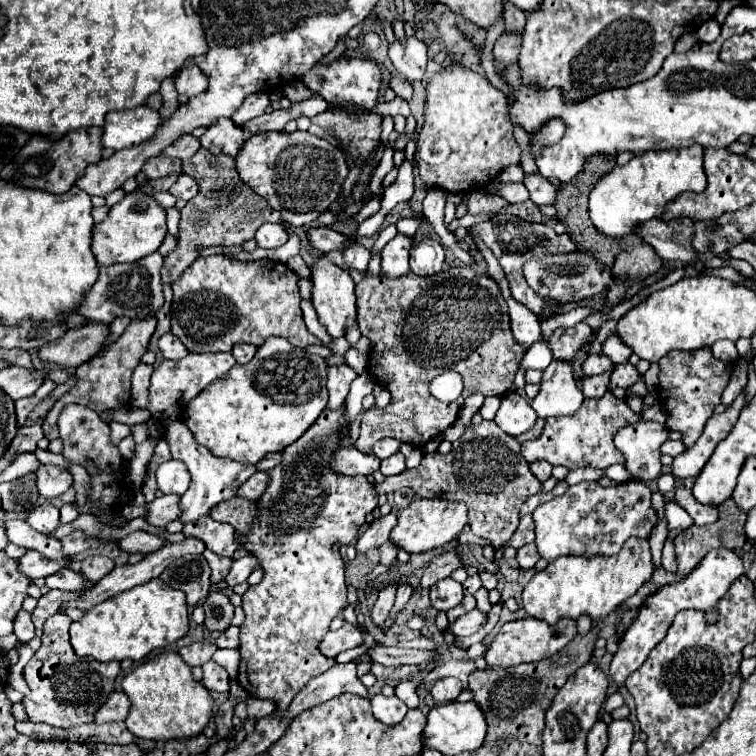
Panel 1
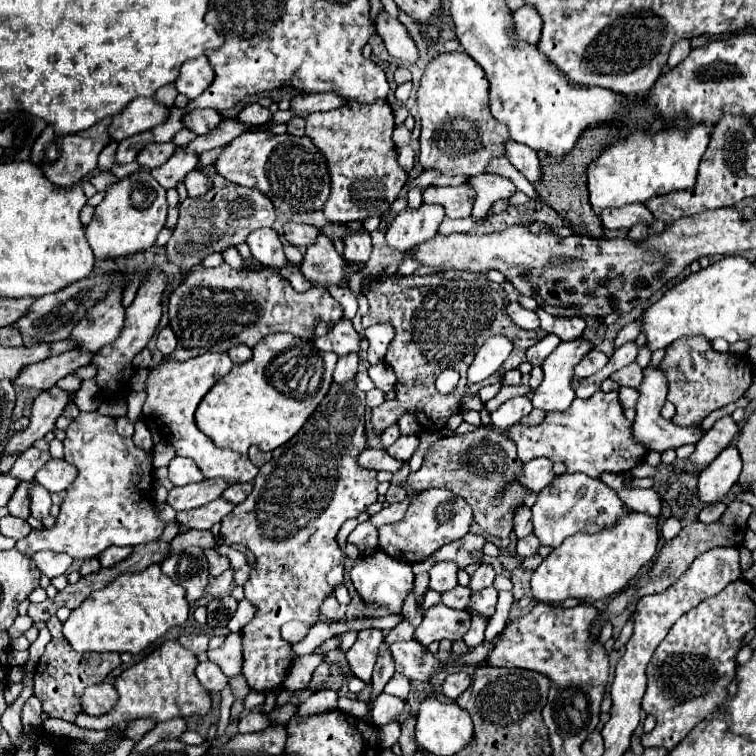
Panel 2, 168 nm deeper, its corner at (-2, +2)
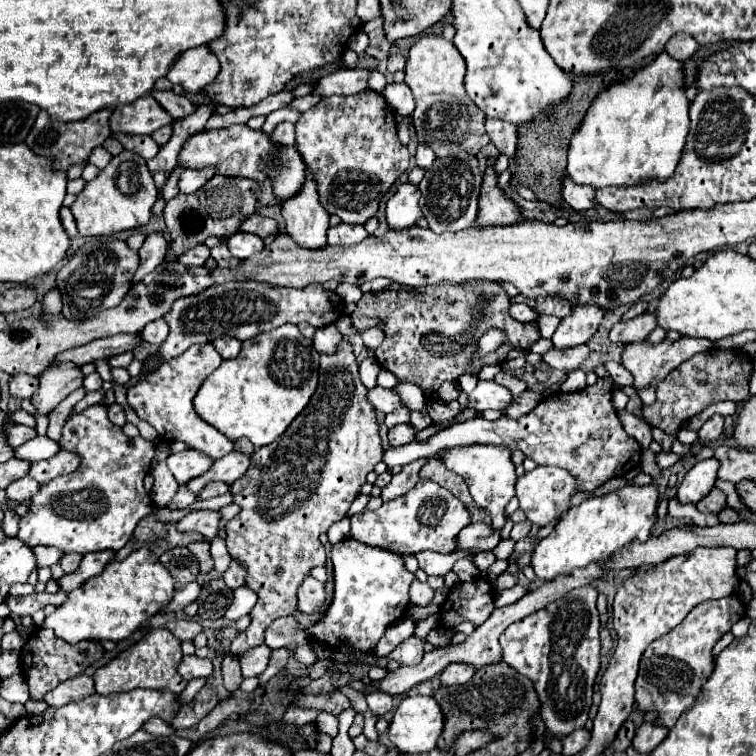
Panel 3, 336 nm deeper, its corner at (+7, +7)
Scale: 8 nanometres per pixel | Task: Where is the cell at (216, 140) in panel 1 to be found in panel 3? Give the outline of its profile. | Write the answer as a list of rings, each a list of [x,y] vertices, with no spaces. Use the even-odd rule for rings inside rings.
[[[152,91],[152,95],[172,115],[174,121],[178,121],[186,115],[192,115],[196,111],[196,105],[190,99],[186,99],[182,95],[174,95],[172,91]]]

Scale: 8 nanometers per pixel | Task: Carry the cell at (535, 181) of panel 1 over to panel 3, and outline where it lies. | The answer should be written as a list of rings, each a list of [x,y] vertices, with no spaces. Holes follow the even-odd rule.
[[[486,119],[486,133],[502,155],[516,155],[518,151],[518,129],[498,119]]]

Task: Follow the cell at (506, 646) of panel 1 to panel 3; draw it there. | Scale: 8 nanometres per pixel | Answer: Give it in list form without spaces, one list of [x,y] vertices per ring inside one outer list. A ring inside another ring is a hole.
[[[584,585],[566,593],[538,613],[532,613],[522,621],[512,623],[500,635],[502,661],[506,661],[510,667],[518,667],[518,673],[532,679],[542,703],[540,719],[546,725],[546,733],[556,739],[564,739],[572,731],[584,727],[588,719],[588,709],[592,705],[592,687],[600,671],[600,615],[596,611],[596,597],[598,593],[590,585]]]

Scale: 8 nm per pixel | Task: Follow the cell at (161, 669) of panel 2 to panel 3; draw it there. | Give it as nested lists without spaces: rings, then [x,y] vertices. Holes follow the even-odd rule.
[[[150,629],[138,643],[122,651],[118,657],[114,657],[108,665],[100,667],[94,673],[94,683],[96,683],[96,693],[100,695],[112,695],[112,693],[126,693],[132,689],[158,689],[158,691],[172,691],[172,693],[182,693],[186,687],[186,679],[178,675],[178,663],[182,661],[182,649],[180,641],[166,629]]]

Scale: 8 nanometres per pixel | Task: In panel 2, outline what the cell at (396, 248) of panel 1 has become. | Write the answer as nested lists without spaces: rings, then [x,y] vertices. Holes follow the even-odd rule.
[[[421,204],[419,208],[405,208],[401,210],[391,226],[387,228],[387,244],[395,252],[409,252],[415,248],[415,244],[421,244],[423,240],[429,240],[437,234],[437,228],[441,220],[445,218],[443,208]]]

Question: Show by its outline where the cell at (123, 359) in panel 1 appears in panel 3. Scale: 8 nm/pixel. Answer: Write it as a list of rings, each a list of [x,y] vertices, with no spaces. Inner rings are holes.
[[[160,233],[148,235],[144,245],[140,247],[138,255],[140,255],[138,277],[144,277],[146,273],[154,271],[166,259],[166,239]]]

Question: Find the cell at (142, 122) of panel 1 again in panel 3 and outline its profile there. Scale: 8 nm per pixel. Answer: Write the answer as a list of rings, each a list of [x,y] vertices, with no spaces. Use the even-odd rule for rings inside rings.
[[[144,95],[134,103],[114,109],[110,117],[110,129],[114,133],[130,135],[150,135],[168,123],[172,123],[172,117],[160,107],[160,103],[152,95]]]

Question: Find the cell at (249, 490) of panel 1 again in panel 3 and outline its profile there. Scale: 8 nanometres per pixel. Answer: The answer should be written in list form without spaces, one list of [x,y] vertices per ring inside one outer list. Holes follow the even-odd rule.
[[[208,483],[208,485],[198,493],[198,497],[200,497],[200,499],[212,499],[212,497],[220,497],[220,495],[224,495],[224,493],[228,493],[228,485],[226,485],[226,483]]]

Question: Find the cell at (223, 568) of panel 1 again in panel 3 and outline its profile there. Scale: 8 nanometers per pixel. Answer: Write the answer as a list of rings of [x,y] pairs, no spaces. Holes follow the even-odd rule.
[[[206,541],[190,543],[188,549],[190,549],[192,555],[198,559],[202,573],[208,573],[208,571],[214,569],[214,567],[212,567],[212,565],[214,565],[214,563],[212,563],[212,555],[210,555],[210,543],[206,543]]]

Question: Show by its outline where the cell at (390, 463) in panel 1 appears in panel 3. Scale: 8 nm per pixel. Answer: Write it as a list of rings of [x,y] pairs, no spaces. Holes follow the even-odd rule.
[[[396,425],[396,427],[392,427],[390,431],[388,431],[388,439],[390,439],[390,445],[392,447],[400,447],[400,445],[406,445],[406,443],[410,443],[412,439],[416,437],[416,431],[414,431],[414,427],[412,425]]]

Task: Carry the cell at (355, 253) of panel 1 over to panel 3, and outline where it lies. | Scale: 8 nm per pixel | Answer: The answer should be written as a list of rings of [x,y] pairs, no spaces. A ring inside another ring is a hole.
[[[340,223],[338,227],[328,229],[328,245],[356,245],[368,237],[364,225],[346,225]]]

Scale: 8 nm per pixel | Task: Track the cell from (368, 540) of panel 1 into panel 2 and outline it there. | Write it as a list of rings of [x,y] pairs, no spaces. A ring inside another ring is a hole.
[[[409,494],[403,502],[397,502],[397,504],[389,504],[389,506],[385,506],[381,512],[377,512],[375,516],[371,516],[371,522],[379,528],[379,526],[383,526],[383,524],[393,524],[393,522],[403,520],[403,516],[405,516],[407,506],[409,506],[411,500],[413,500],[413,496]]]

